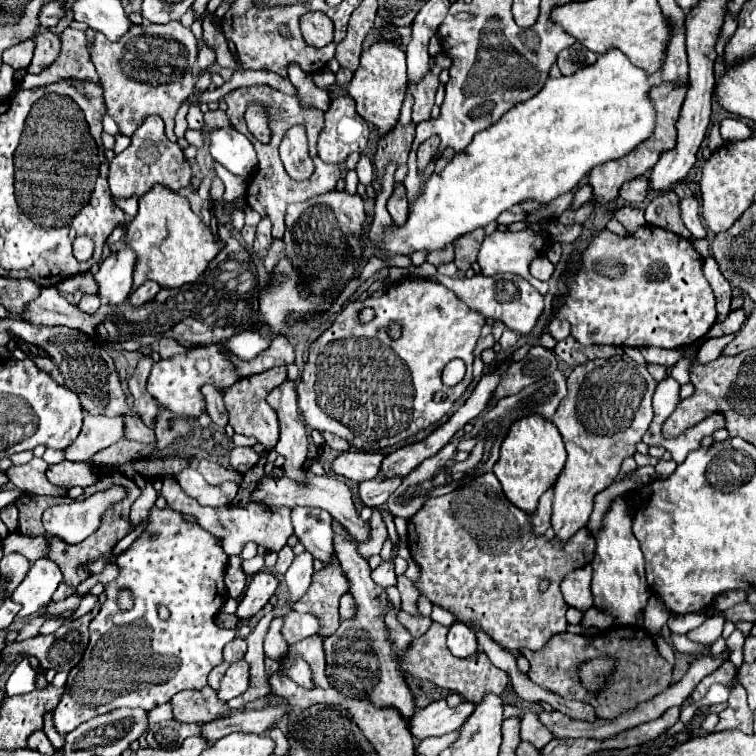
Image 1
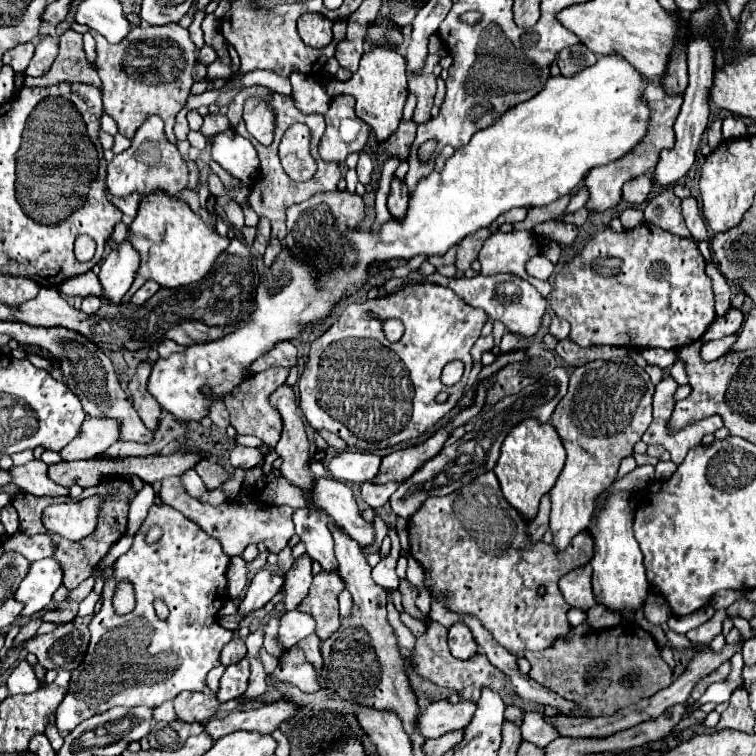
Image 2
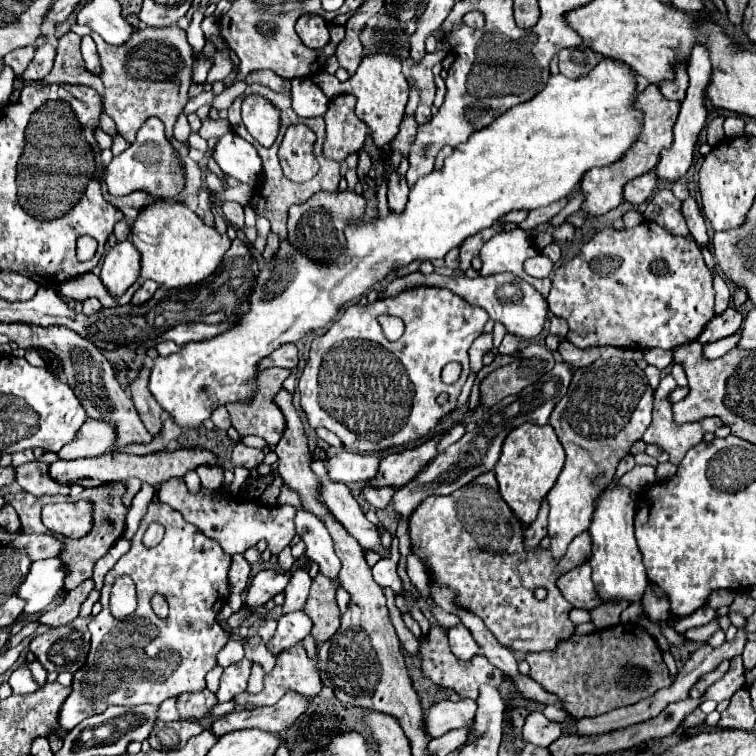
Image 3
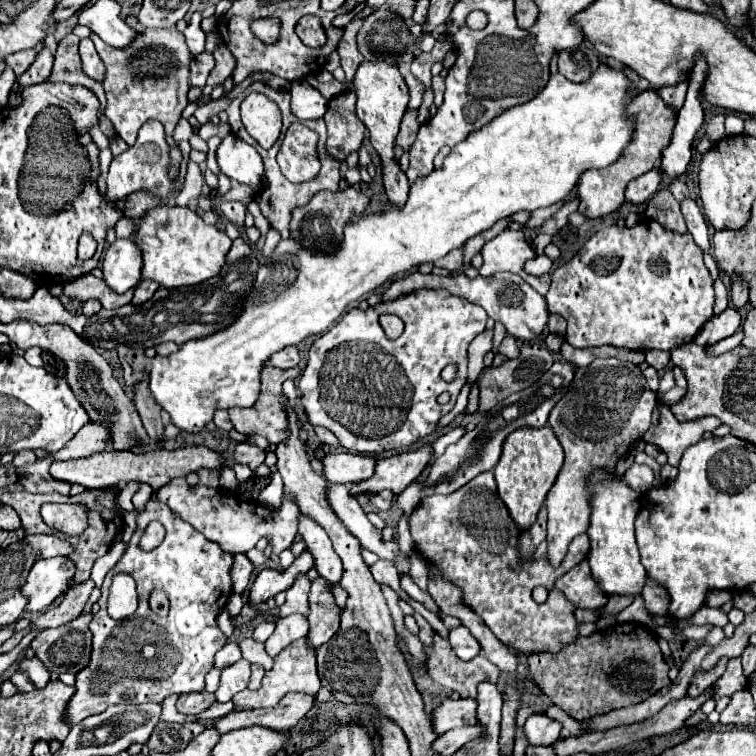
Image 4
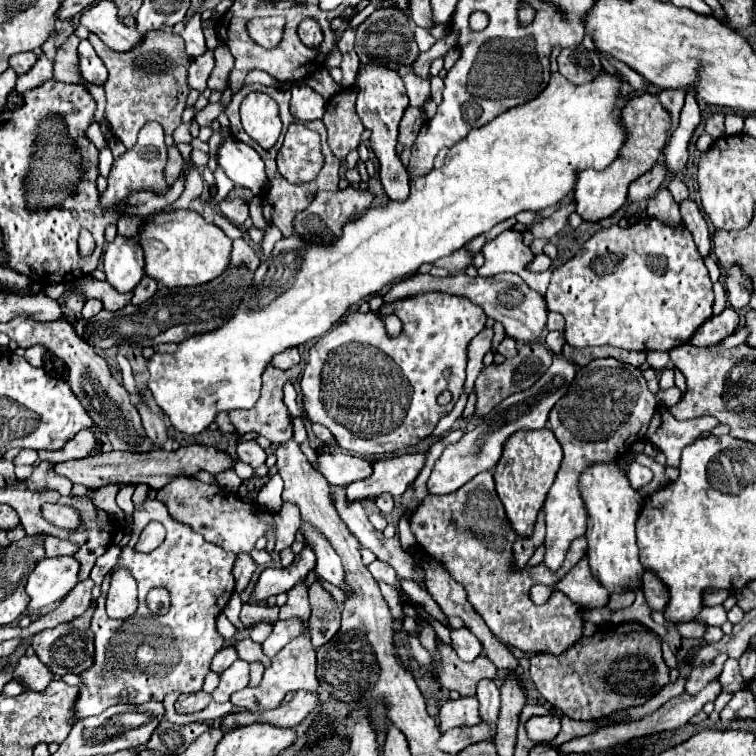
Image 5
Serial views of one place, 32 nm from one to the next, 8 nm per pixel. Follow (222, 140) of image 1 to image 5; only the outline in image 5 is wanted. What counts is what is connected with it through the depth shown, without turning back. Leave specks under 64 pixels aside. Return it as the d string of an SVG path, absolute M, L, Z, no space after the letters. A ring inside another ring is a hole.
M230 136L218 150L218 162L234 184L252 190L254 196L260 196L264 192L268 182L266 168L252 146L242 144Z

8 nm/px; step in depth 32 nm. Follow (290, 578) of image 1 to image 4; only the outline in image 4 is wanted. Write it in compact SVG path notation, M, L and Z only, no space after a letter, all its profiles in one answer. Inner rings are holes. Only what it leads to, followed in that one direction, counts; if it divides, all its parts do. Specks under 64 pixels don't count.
M300 576L292 588L286 590L286 604L280 606L280 616L290 616L290 614L302 614L308 616L308 590L310 590L310 580L308 576Z

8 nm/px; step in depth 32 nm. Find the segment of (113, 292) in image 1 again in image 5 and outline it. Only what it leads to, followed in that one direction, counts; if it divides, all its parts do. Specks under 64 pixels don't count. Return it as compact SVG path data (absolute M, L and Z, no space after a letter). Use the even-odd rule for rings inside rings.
M116 236L102 256L106 282L118 292L132 292L144 278L144 250L134 236Z

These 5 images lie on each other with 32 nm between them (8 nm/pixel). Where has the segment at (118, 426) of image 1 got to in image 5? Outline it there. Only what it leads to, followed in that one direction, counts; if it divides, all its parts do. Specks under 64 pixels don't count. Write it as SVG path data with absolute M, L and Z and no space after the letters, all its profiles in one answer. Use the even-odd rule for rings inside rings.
M94 428L94 432L90 430L82 430L78 432L72 440L68 440L64 444L64 448L48 452L48 450L39 450L39 460L46 460L52 466L60 464L60 462L68 462L68 460L78 460L78 458L86 458L90 454L96 452L96 438L100 438L102 432L98 432L98 428Z

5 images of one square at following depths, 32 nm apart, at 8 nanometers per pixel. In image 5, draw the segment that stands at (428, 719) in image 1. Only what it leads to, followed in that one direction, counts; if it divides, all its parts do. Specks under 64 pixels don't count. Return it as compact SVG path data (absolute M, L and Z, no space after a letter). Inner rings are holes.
M470 696L470 698L458 698L458 700L448 700L442 708L440 708L440 716L438 716L438 726L442 728L442 732L454 728L454 726L474 726L480 724L480 712L478 712L478 698Z

